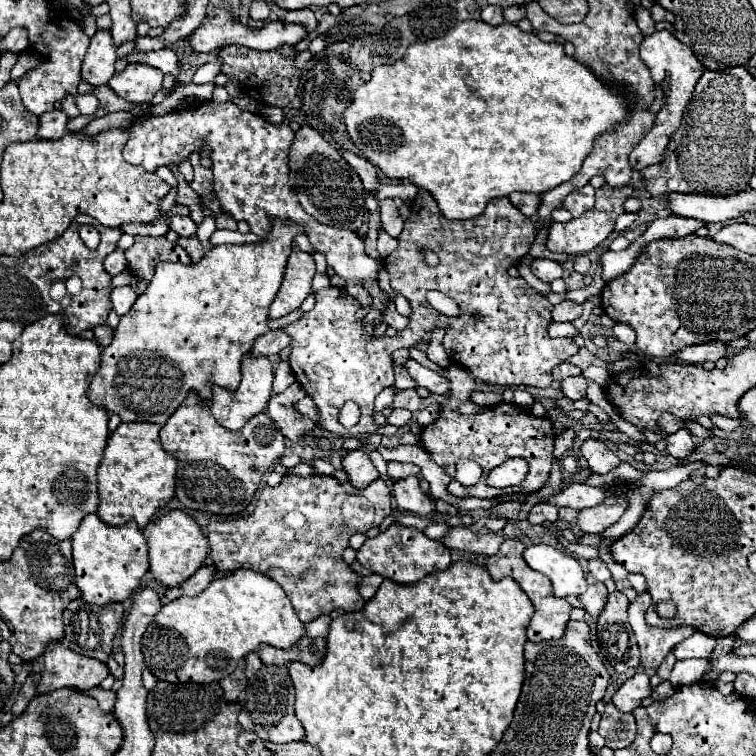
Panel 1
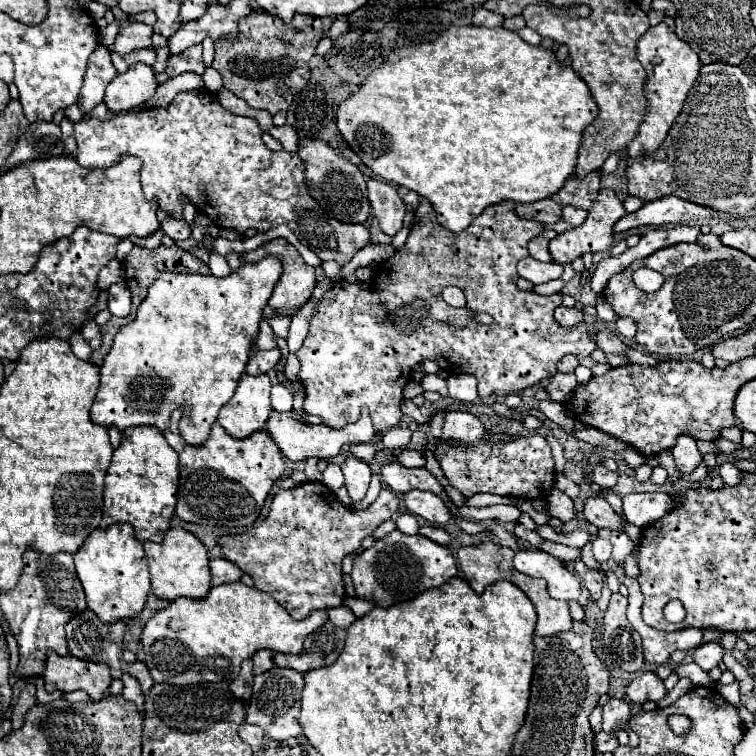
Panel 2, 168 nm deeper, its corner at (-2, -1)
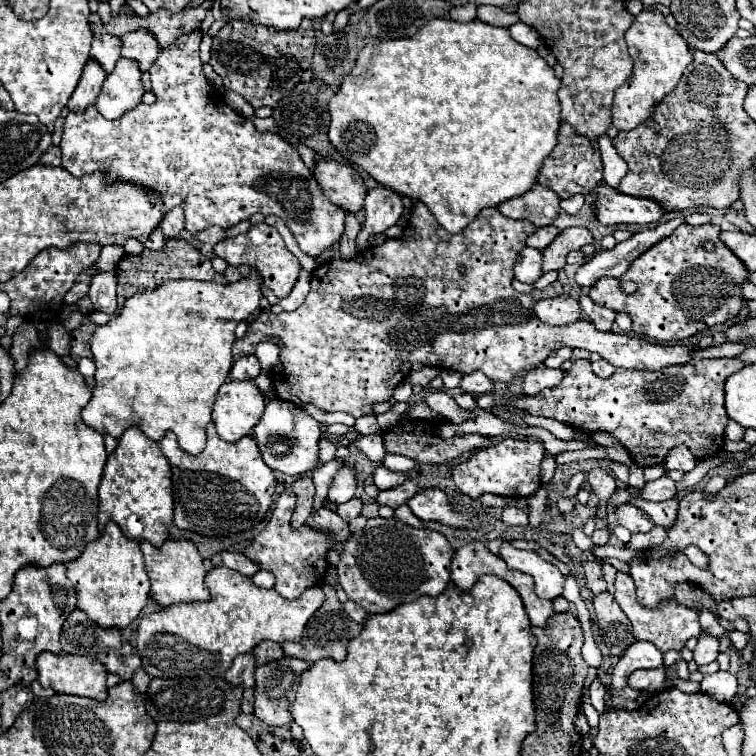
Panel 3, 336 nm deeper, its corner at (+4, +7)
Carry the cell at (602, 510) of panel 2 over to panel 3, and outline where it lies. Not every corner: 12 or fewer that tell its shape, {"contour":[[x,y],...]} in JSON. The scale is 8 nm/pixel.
{"contour":[[623,504],[615,510],[621,526],[629,532],[649,532],[653,520],[635,508]]}

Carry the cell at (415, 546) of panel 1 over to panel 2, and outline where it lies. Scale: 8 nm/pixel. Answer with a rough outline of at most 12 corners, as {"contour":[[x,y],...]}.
{"contour":[[399,530],[357,554],[357,596],[411,600],[457,576],[447,546]]}

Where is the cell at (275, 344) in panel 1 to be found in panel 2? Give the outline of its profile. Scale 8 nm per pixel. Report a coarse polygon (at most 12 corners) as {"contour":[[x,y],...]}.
{"contour":[[259,350],[249,358],[247,374],[269,372],[281,350]]}

